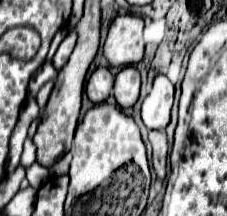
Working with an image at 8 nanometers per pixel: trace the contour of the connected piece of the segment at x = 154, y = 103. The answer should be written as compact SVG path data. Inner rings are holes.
M165 75L155 77L153 91L141 105L141 117L147 129L165 129L169 125L174 101L173 89L173 83Z

